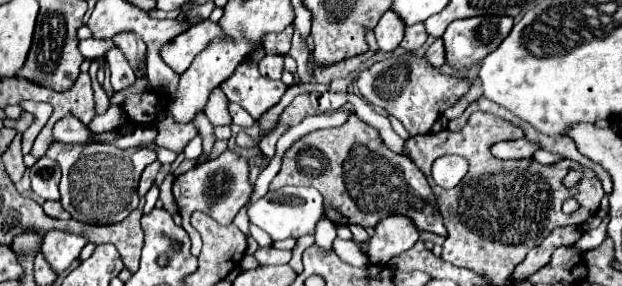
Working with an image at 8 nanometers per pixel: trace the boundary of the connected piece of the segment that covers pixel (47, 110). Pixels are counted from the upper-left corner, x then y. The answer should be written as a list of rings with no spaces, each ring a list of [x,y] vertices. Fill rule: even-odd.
[[[25,101],[25,103],[21,103],[21,107],[27,111],[27,113],[31,113],[33,115],[33,123],[29,125],[29,129],[23,133],[23,153],[27,155],[29,151],[31,151],[31,147],[33,147],[33,141],[35,141],[35,137],[39,135],[39,131],[45,127],[45,123],[47,123],[47,119],[51,117],[51,107],[47,105],[47,103],[35,103],[35,101]]]

